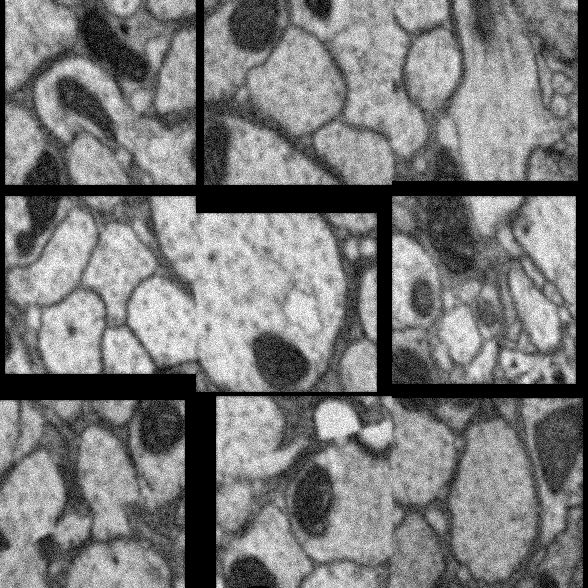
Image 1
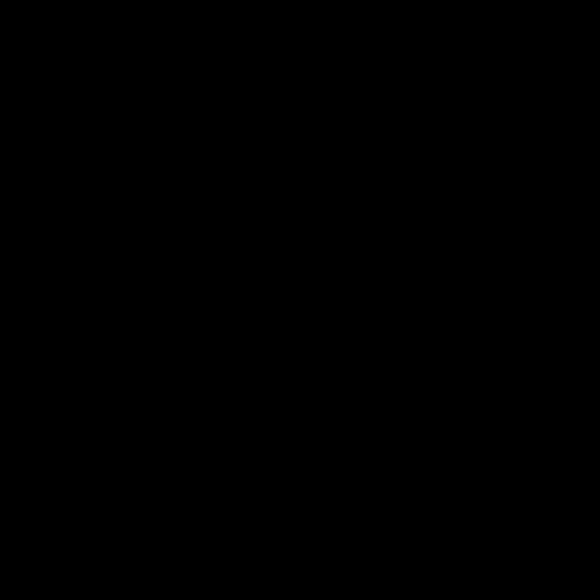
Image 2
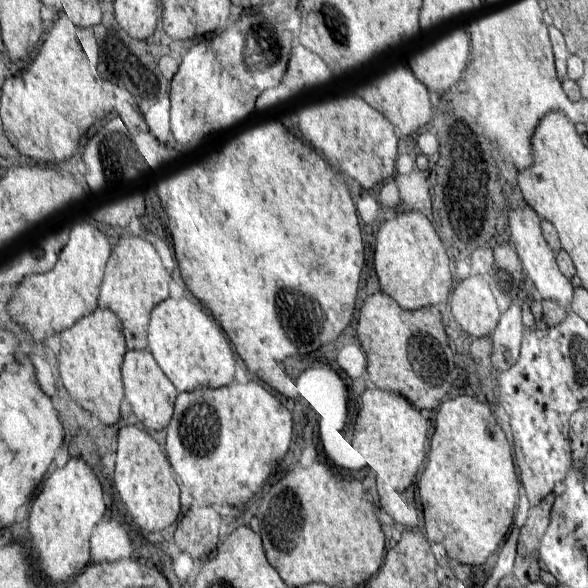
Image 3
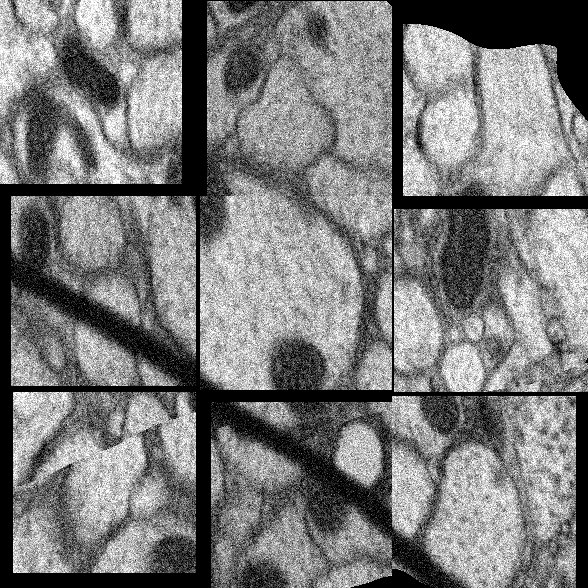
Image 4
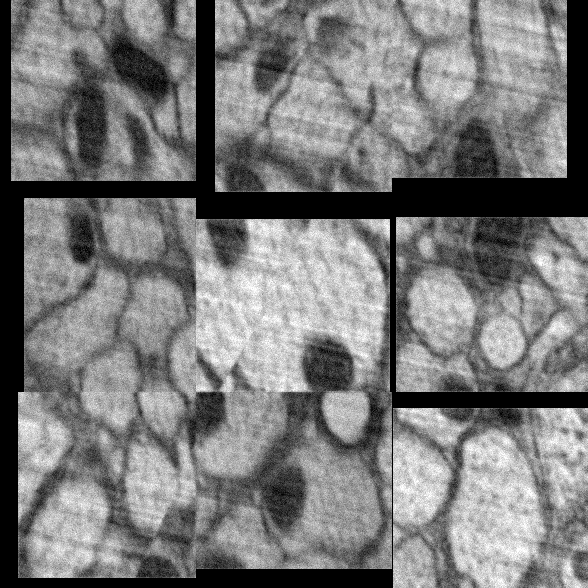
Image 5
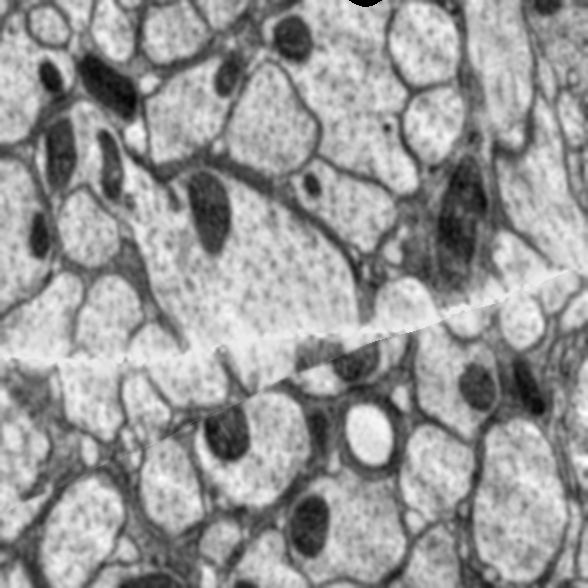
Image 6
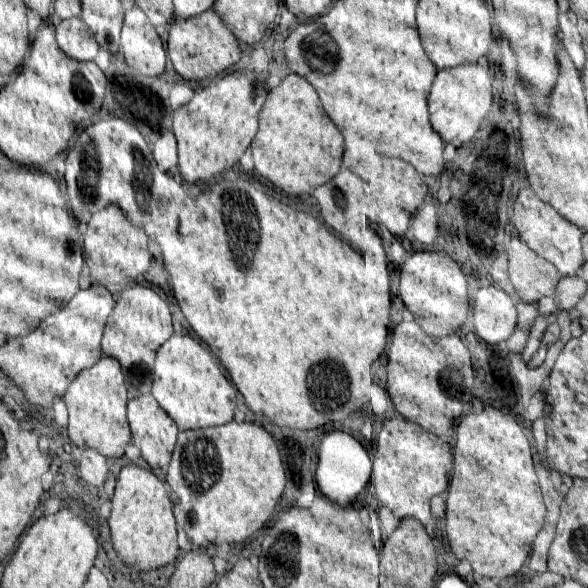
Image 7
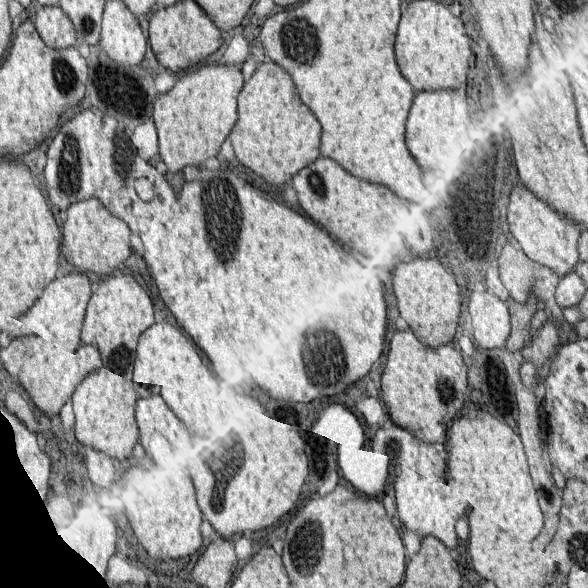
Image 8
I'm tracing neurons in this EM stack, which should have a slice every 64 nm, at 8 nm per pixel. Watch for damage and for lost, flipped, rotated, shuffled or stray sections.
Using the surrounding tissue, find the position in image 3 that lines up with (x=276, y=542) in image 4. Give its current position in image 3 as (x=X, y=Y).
(x=235, y=567)

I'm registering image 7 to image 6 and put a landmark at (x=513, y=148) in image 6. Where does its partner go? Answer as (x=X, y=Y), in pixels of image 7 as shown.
(x=541, y=120)

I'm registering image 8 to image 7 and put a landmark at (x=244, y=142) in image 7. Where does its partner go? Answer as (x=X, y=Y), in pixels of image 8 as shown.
(x=222, y=124)

